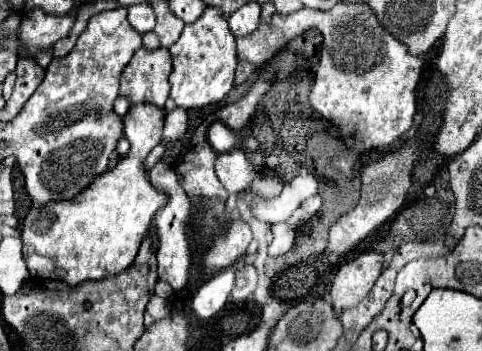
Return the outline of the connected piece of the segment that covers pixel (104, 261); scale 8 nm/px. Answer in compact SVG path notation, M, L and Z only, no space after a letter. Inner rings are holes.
M150 103L132 105L124 117L124 135L130 141L128 155L122 161L118 161L114 169L106 171L104 175L98 175L94 183L88 189L84 189L78 197L30 211L22 227L24 259L26 259L30 275L40 275L44 279L62 279L62 281L66 279L66 283L78 285L88 279L94 281L94 279L102 279L108 275L118 275L134 261L138 247L150 229L152 219L162 207L166 207L166 199L168 199L164 191L158 191L152 185L144 169L146 155L150 153L154 145L160 143L160 135L164 129L164 117L166 117L166 111L152 107Z

